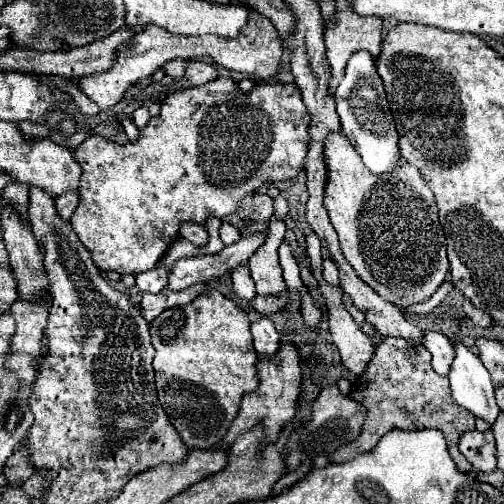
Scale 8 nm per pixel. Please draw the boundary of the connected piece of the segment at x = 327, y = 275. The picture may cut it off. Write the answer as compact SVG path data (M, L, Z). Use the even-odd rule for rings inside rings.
M324 260L322 262L322 278L328 282L328 284L334 284L338 286L338 268L332 260Z

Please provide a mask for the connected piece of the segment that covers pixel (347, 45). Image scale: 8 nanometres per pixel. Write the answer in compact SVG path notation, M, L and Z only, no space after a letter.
M342 6L334 12L334 16L330 18L330 22L326 24L324 30L324 42L326 42L326 52L328 52L328 62L332 68L332 92L336 90L336 84L342 80L344 76L344 64L348 62L348 56L352 56L352 52L358 50L368 50L372 52L372 56L380 56L380 44L382 44L382 18L376 16L358 16L350 6Z

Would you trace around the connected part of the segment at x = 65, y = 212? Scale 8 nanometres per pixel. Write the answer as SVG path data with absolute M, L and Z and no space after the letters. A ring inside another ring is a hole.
M62 196L62 198L56 198L56 212L58 212L58 216L60 216L64 222L70 220L70 216L72 216L74 210L76 210L76 206L78 206L76 196Z

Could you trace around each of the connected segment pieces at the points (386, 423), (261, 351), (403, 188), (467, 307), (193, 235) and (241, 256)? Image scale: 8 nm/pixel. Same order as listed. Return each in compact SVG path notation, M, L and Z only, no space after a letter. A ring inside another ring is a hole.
M384 338L382 344L376 348L372 360L368 362L366 372L352 384L350 398L362 404L368 410L368 416L362 424L360 434L350 444L338 448L332 456L332 464L348 462L354 458L354 450L372 452L380 438L398 428L398 430L424 430L424 428L438 428L444 432L448 442L448 452L456 462L456 468L464 474L472 470L472 464L460 454L458 440L464 432L474 430L474 416L464 412L450 394L448 378L438 376L430 366L430 356L422 344L410 344L404 338Z
M262 318L250 326L254 348L260 358L272 358L280 348L280 334L270 318Z
M330 132L326 136L324 164L328 174L324 186L324 206L328 210L328 218L334 230L338 232L340 248L348 264L368 286L372 286L376 294L388 298L392 304L400 308L428 300L442 286L448 274L448 258L444 248L444 232L438 222L438 208L434 202L434 194L424 184L420 172L412 168L406 160L400 160L394 170L380 176L372 174L342 132Z
M466 300L464 302L464 312L466 312L466 316L476 324L476 326L482 326L482 328L488 328L490 324L492 324L492 320L490 320L490 316L486 314L486 312L480 312L478 308L472 308L472 304Z
M184 222L184 224L180 226L178 238L190 240L190 242L196 244L196 246L208 244L208 232L204 232L204 226L202 226L202 224L194 224L194 222L188 222L188 224Z
M256 232L246 238L240 238L232 246L224 246L218 254L212 256L192 256L176 260L170 268L168 288L184 290L192 284L206 282L210 278L218 278L240 264L248 264L250 256L266 242L266 232Z

